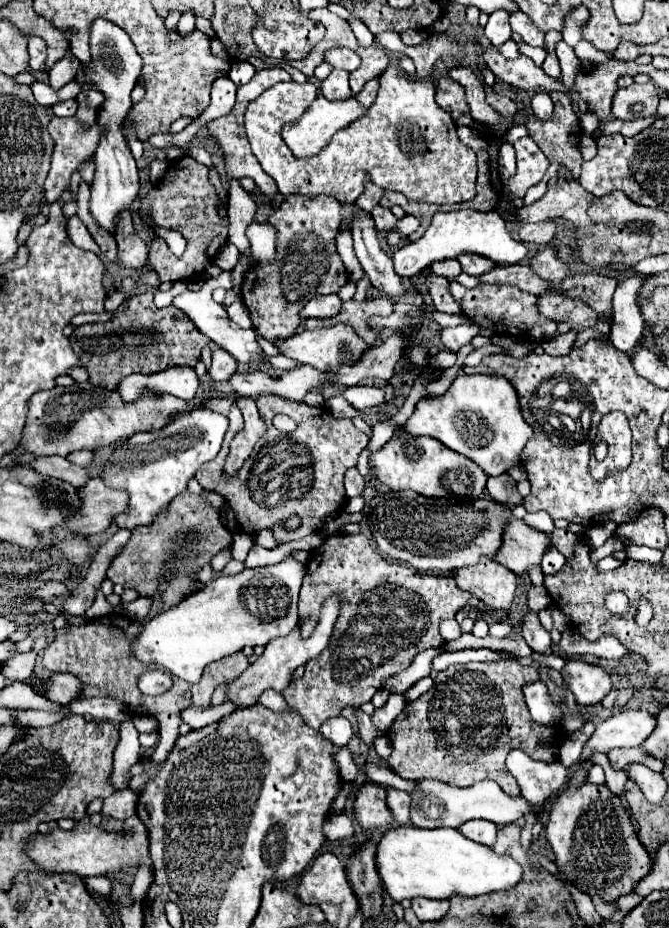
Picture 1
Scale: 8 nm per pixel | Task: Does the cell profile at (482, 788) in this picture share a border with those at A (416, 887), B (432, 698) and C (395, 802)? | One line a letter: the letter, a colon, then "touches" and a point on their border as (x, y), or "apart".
A: touches (435, 828)
B: touches (471, 784)
C: touches (410, 809)

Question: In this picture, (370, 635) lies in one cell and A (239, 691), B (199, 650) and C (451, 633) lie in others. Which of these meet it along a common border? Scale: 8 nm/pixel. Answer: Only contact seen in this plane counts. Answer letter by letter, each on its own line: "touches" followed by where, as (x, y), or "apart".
A: touches (316, 623)
B: touches (298, 595)
C: touches (439, 626)

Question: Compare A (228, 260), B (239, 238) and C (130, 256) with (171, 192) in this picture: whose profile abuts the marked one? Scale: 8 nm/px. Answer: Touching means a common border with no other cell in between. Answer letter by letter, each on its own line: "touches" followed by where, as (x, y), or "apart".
A: touches (218, 251)
B: touches (228, 225)
C: touches (147, 251)

